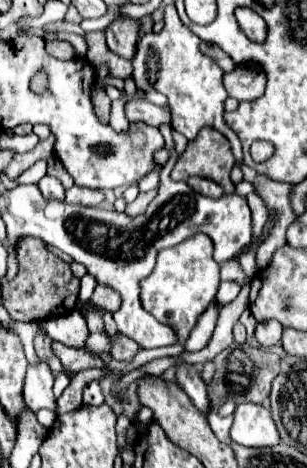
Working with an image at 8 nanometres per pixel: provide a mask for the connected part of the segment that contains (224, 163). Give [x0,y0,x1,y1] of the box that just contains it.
[171,128,235,194]

